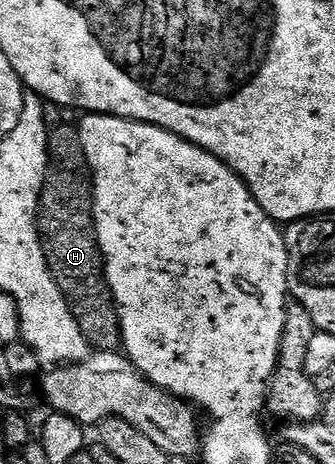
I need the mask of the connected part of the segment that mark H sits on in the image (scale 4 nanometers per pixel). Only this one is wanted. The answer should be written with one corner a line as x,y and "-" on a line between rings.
53,126
48,132
48,168
36,212
40,248
48,262
48,272
70,305
70,313
74,313
78,329
82,329
89,348
114,351
121,346
120,318
112,302
112,290
102,278
102,256
96,240
93,198
92,170
88,168
79,130
75,126

